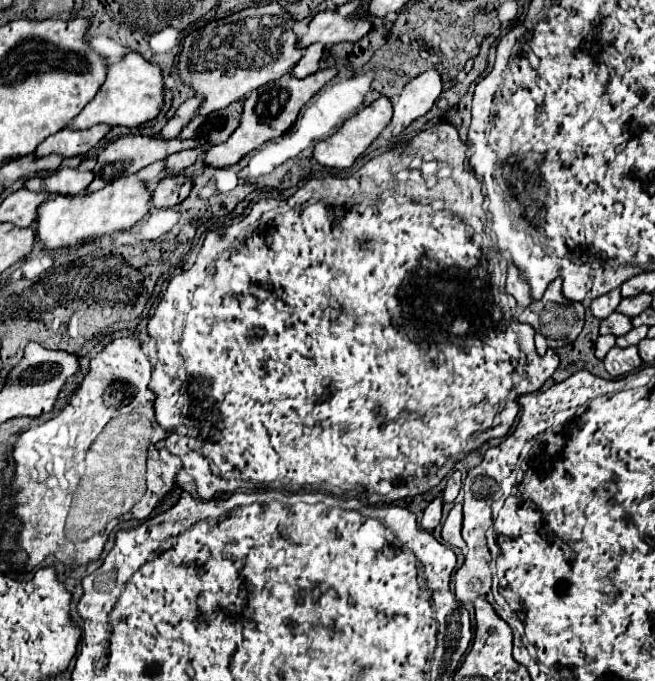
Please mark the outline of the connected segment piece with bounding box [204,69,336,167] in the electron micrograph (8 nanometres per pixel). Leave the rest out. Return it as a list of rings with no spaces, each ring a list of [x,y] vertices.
[[[320,69],[314,75],[308,75],[304,79],[290,79],[288,75],[282,77],[276,83],[268,83],[256,91],[252,91],[246,99],[244,99],[244,111],[242,111],[242,119],[240,125],[236,127],[236,131],[228,137],[228,141],[224,141],[222,145],[214,145],[204,153],[204,163],[210,167],[232,167],[234,163],[238,163],[246,153],[258,149],[262,143],[276,139],[280,135],[284,135],[292,123],[296,121],[300,109],[304,107],[304,103],[318,93],[332,77],[336,75],[336,69]]]

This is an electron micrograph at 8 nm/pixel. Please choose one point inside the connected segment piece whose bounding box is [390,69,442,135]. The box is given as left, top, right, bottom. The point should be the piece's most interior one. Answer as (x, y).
(418, 96)

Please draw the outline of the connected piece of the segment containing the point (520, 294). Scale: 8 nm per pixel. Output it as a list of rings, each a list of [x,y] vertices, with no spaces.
[[[514,263],[508,265],[506,291],[516,297],[516,301],[518,301],[520,307],[526,307],[526,305],[532,303],[532,297],[530,297],[530,283],[522,277],[522,271],[520,271]]]

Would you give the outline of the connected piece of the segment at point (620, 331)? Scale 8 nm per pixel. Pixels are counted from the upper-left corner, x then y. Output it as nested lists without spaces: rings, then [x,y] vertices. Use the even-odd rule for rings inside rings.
[[[614,311],[610,317],[602,319],[602,325],[600,325],[600,333],[612,333],[616,337],[620,335],[626,335],[628,331],[632,329],[632,319],[620,311]]]

